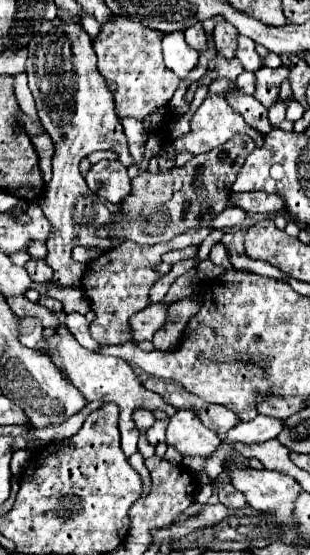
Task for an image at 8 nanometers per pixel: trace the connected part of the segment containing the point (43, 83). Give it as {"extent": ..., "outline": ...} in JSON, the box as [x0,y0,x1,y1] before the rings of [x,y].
{"extent":[25,17,133,287],"outline":[[[55,17],[37,29],[37,35],[29,41],[29,57],[25,73],[29,77],[29,89],[37,103],[37,115],[41,125],[53,139],[53,179],[45,187],[45,195],[39,205],[53,227],[53,235],[47,239],[45,261],[53,269],[53,281],[61,287],[75,287],[85,271],[85,265],[71,259],[71,251],[77,245],[85,245],[85,235],[95,235],[95,231],[109,219],[117,219],[95,193],[89,191],[85,179],[79,171],[79,161],[99,149],[113,149],[119,153],[119,161],[125,167],[133,165],[129,155],[127,139],[121,123],[115,117],[113,95],[107,81],[101,79],[97,71],[97,55],[91,45],[91,37],[81,23],[65,23]]]}

